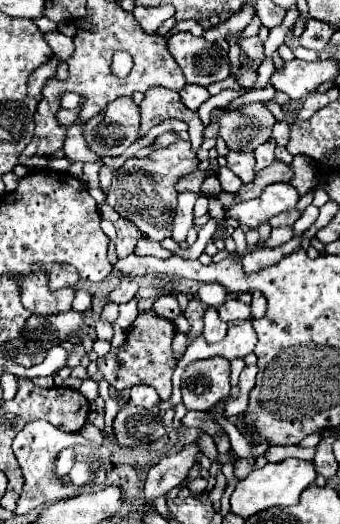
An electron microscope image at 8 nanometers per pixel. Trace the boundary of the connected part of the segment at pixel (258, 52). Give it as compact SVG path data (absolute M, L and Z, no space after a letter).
M242 37L238 41L238 45L248 55L248 59L254 59L254 61L262 61L264 59L264 45L260 43L258 37L250 37L250 39Z

